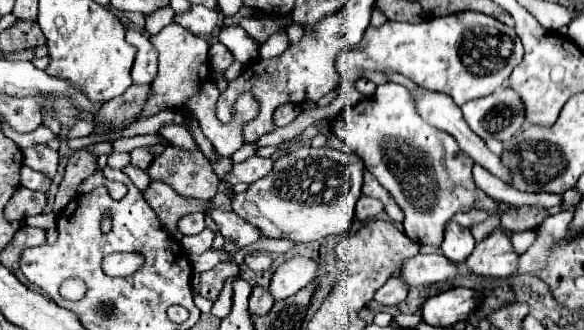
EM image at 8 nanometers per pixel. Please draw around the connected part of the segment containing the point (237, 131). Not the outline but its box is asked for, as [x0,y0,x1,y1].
[143,24,259,156]

